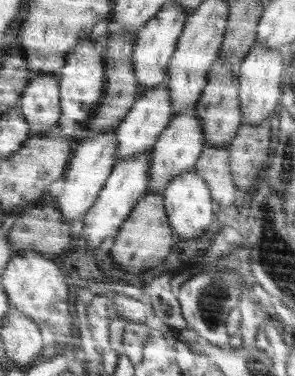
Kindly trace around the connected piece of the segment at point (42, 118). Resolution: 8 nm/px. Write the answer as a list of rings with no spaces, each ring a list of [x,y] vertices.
[[[53,74],[35,76],[23,98],[25,118],[33,126],[33,136],[47,134],[59,125],[61,120],[61,80]]]

